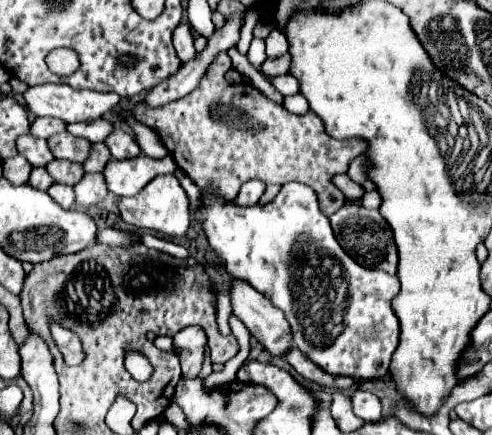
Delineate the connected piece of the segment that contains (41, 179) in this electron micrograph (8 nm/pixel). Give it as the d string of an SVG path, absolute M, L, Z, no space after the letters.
M34 168L28 180L30 186L36 186L38 190L48 190L54 184L54 178L46 172L46 168Z

